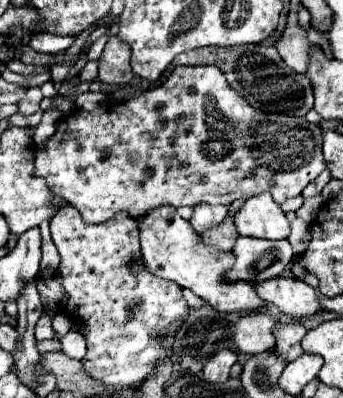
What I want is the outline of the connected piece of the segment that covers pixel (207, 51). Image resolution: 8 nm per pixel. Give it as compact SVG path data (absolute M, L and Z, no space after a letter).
M243 44L235 48L199 48L185 54L179 54L173 60L173 66L181 64L211 64L223 70L229 86L237 90L245 100L251 102L257 110L289 114L289 116L305 116L313 108L313 92L311 82L305 74L291 70L283 58L279 56L275 46L261 46L261 44Z

